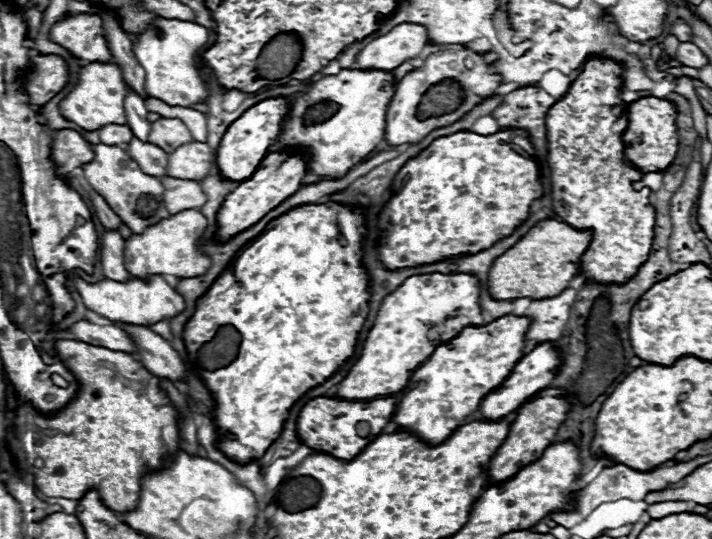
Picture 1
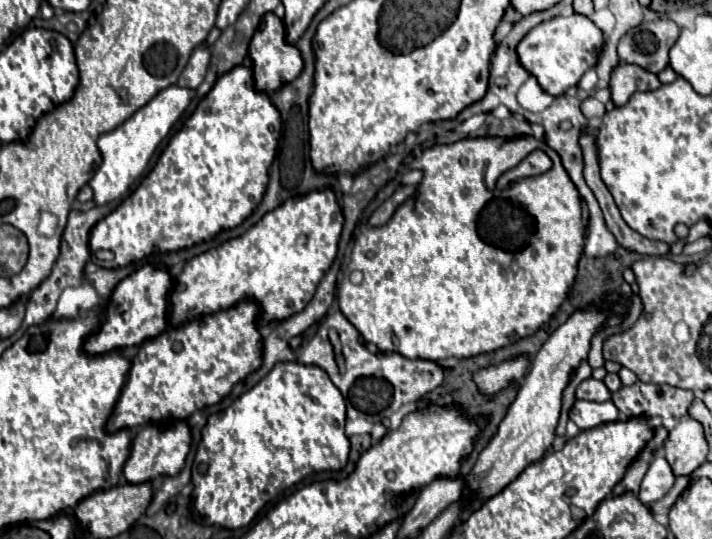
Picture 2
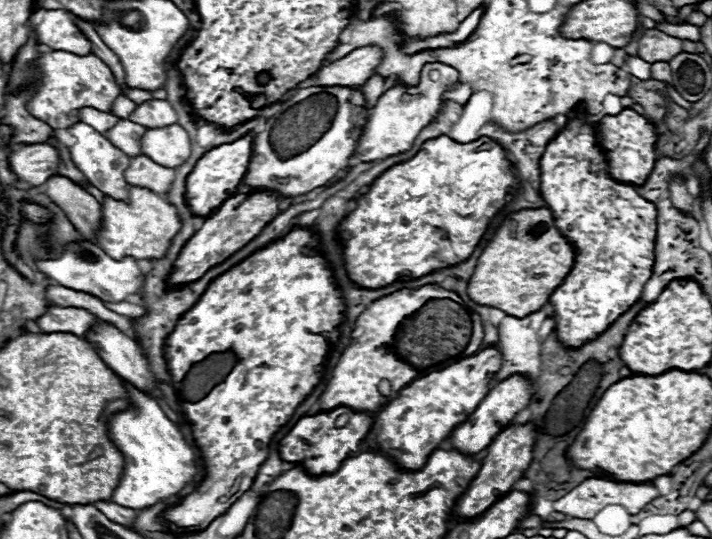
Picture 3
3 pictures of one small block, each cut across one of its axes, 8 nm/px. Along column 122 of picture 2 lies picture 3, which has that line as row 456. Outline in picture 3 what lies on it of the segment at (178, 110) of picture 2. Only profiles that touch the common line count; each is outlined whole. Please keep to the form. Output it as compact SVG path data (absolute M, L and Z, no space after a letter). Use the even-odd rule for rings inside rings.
M122 380L122 384L130 394L132 406L112 414L108 420L108 436L124 456L124 474L112 494L112 502L132 510L142 510L156 504L158 500L178 494L192 480L192 476L198 474L198 468L192 446L168 420L158 402L148 398L128 380Z

